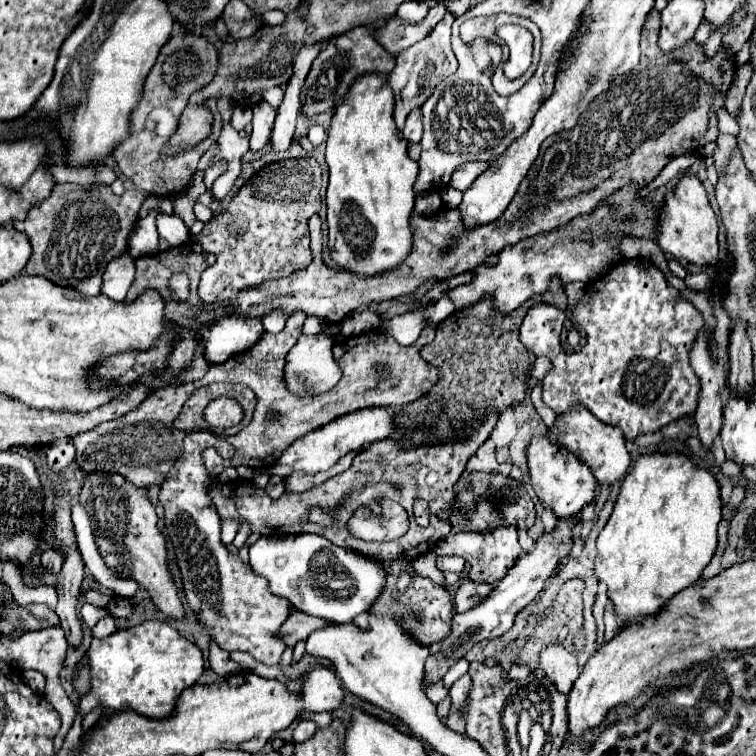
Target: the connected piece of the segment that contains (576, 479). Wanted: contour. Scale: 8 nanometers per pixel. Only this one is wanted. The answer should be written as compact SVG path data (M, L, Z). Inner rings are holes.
M536 436L528 444L526 458L530 468L530 484L536 496L546 508L552 508L556 516L574 516L576 512L584 510L588 502L592 502L596 478L592 476L588 464L582 464L580 458L572 454L568 448L550 442L548 436Z

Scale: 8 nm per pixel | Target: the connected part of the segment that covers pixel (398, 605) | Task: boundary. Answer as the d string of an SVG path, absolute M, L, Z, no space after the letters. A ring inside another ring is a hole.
M380 560L380 564L386 572L386 584L384 584L382 594L372 604L370 612L372 614L390 614L390 616L394 616L398 620L398 624L402 626L402 630L406 634L410 634L422 646L430 646L436 640L442 640L448 634L448 628L452 626L452 616L454 616L454 606L452 606L452 598L450 598L448 590L434 584L430 578L424 578L424 576L416 574L410 562L404 562L404 560L384 562L384 560ZM402 572L408 572L414 578L414 582L406 588L404 594L398 594L396 592L396 582L398 582Z

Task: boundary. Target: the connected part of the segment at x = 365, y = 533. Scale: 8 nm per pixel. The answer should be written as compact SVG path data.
M380 500L380 516L372 514L368 506L360 506L354 516L348 520L348 532L360 540L392 541L402 537L409 529L406 510L392 500Z

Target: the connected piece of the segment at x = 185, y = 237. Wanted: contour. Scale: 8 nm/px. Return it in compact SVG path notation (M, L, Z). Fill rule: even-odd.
M160 214L156 218L156 228L158 228L160 238L164 238L170 246L180 246L180 244L184 244L184 242L190 240L188 228L184 226L184 222L180 220L180 216L176 216L176 214L172 214L172 216Z

